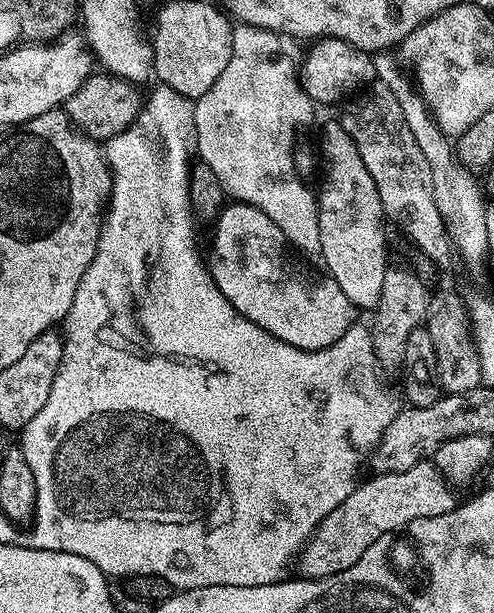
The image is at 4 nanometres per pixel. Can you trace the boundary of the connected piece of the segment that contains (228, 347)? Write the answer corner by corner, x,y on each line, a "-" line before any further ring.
243,24
237,25
232,31
230,64
226,64
226,69
222,72
222,76
218,76
218,80
214,80
214,88
210,88
210,92
206,92
201,98
195,99
194,105
191,101
184,99
180,94
176,94
174,88
161,86
159,84
153,85
152,102
145,101
143,103
141,112
136,118
134,125
126,131
126,139
128,138
128,170
124,166
119,167
117,165
115,167
112,197
110,199
110,205
106,210
107,217
100,223
100,235
98,236
98,246
94,252
94,260
90,260
90,268
86,268
86,276
82,276
82,280
78,284
78,292
74,292
74,304
70,304
68,317
65,318
62,323
63,329
76,330
76,342
71,342
71,340
65,341
64,351
62,352
62,362
58,368
58,372
54,376
54,384
50,388
50,396
46,400
46,404
42,404
38,416
34,416
34,420
30,420
30,424
26,424
22,431
22,437
24,437
22,449
26,456
26,464
30,464
30,472
34,472
34,484
36,485
36,512
34,521
30,526
30,529
32,529
32,538
30,538
31,545
35,546
37,550
70,552
74,556
82,556
82,560
90,560
90,564
94,564
98,567
104,575
112,577
113,574
113,576
116,577
113,579
116,580
127,580
139,574
142,576
150,576
153,574
156,577
162,577
162,579
168,580
177,591
206,588
207,586
257,586
258,584
274,584
275,582
281,581
281,579
289,573
289,571
287,572
288,565
290,565
291,562
293,565
294,559
299,555
300,551
304,549
304,545
309,542
312,539
312,535
316,533
318,524
322,524
322,520
326,520
326,516
330,516
330,512
334,512
334,508
338,508
338,504
342,504
342,500
346,500
346,496
350,496
350,492
356,490
358,479
361,477
360,465
362,465
363,462
365,465
365,463
369,461
372,451
375,450
376,446
382,440
386,428
390,428
390,420
394,420
396,413
402,409
398,398
398,403
396,403
396,398
392,395
391,388
384,383
383,376
385,377
385,375
382,373
380,363
376,360
376,352
374,350
374,344
372,343
372,332
367,325
360,326
361,324
354,324
337,342
321,350
294,348
290,344
278,340
278,336
270,336
270,332
258,328
258,324
246,320
246,316
242,316
237,312
237,310
224,299
222,292
218,292
218,288
212,283
212,275
208,272
205,259
202,257
202,254
196,251
196,230
192,227
193,219
190,217
190,203
188,201
187,181
189,167
186,165
186,162
184,166
184,157
187,156
188,145
192,142
192,122
196,125
196,150
200,153
197,154
199,161
210,164
210,169
214,171
214,176
218,176
224,193
229,199
245,202
254,208
258,208
262,212
268,210
266,216
271,216
272,210
276,210
276,206
272,206
272,202
276,202
276,194
288,194
288,198
296,198
296,186
306,184
300,171
296,169
296,152
298,149
296,133
298,133
303,126
311,124
314,103
310,101
308,94
304,91
304,87
300,85
297,59
294,60
288,55
286,47
276,46
272,50
272,58
260,58
260,38
264,38
265,34
266,31
262,28
254,28
253,26

